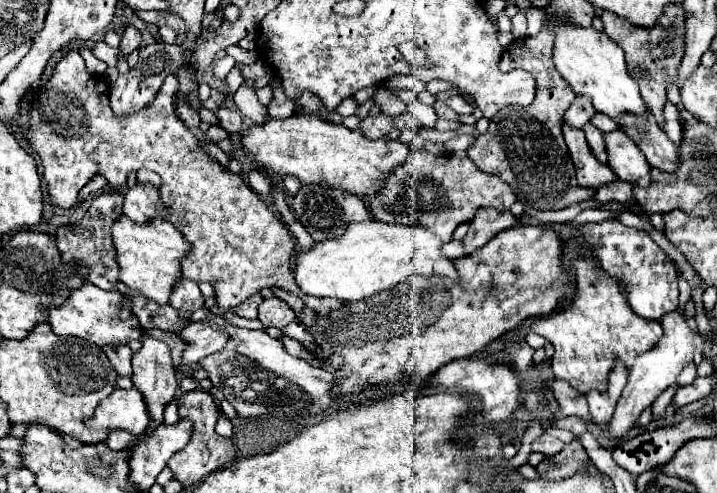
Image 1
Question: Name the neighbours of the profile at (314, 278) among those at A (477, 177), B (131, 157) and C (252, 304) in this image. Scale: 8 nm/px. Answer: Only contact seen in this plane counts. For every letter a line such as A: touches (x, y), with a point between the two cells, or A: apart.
A: touches (411, 225)
B: touches (302, 290)
C: apart

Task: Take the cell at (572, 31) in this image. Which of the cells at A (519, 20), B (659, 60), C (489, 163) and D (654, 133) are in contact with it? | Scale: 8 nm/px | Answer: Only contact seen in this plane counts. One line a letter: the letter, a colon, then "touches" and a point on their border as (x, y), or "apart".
A: touches (527, 23)
B: touches (627, 69)
C: touches (552, 57)
D: touches (633, 113)

